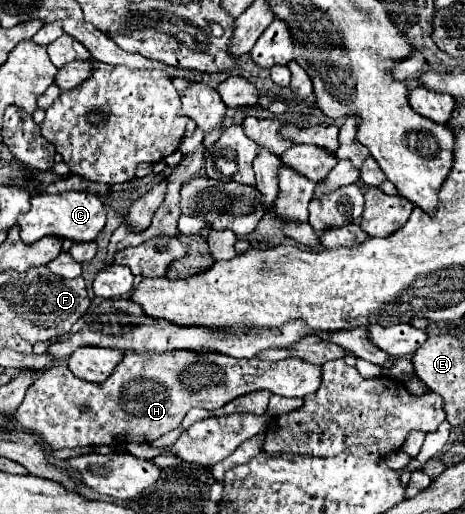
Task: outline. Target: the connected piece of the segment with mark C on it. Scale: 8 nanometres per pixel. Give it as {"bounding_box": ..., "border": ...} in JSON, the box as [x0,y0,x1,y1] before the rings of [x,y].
{"bounding_box":[17,192,107,244],"border":[[[37,192],[31,194],[29,202],[31,202],[29,212],[17,218],[17,224],[21,228],[21,238],[25,244],[33,244],[49,234],[57,234],[63,240],[71,240],[71,242],[91,242],[99,236],[99,232],[105,226],[105,216],[107,216],[105,206],[95,194],[89,192],[61,192],[61,194]]]}

